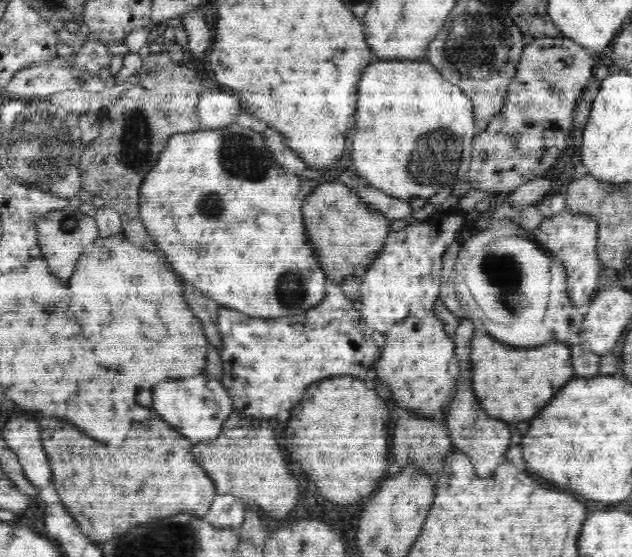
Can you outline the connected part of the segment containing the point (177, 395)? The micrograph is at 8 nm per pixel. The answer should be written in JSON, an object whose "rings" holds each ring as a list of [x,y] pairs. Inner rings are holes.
{"rings":[[[207,374],[157,383],[157,387],[153,387],[153,409],[169,425],[195,441],[209,441],[221,435],[225,420],[234,412],[233,400],[222,381]]]}

